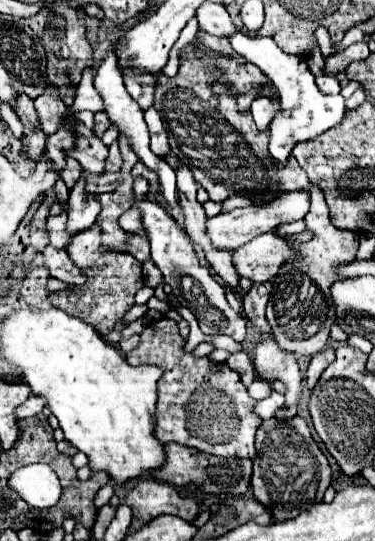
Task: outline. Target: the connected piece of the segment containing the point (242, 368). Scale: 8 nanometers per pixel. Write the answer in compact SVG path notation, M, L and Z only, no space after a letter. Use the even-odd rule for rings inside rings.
M237 351L237 353L229 353L225 365L229 365L233 371L237 371L241 375L241 381L245 385L249 385L257 373L253 373L253 363L249 361L249 355L245 351Z

